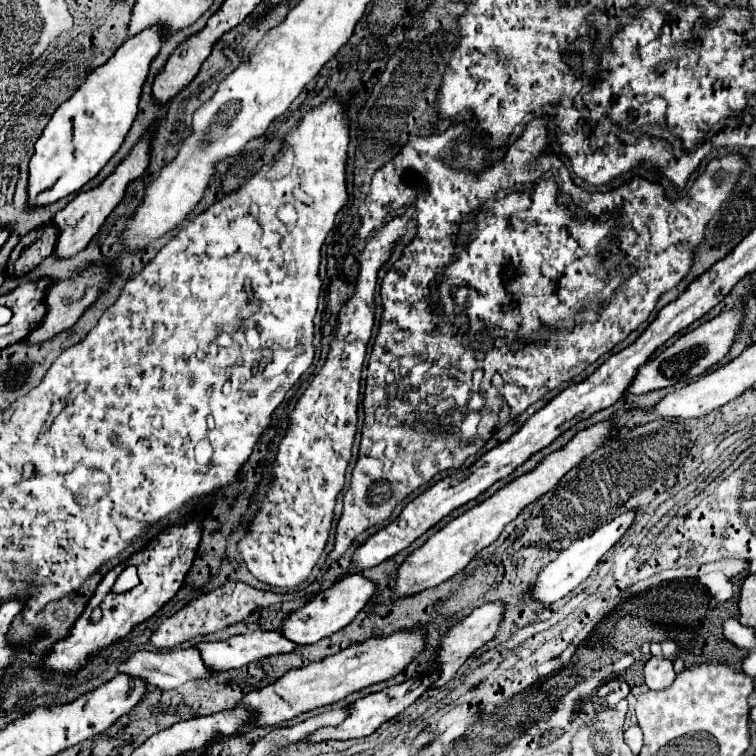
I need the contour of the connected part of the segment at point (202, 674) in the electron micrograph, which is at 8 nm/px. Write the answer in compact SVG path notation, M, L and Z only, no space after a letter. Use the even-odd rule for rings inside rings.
M172 648L172 650L158 650L158 652L138 650L118 666L118 672L140 678L150 688L160 688L160 690L178 688L190 680L206 680L212 674L210 668L204 668L204 662L196 648Z

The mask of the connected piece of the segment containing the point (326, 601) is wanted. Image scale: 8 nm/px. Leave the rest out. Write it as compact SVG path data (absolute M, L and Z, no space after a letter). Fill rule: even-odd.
M352 574L352 576L344 576L340 578L336 584L332 584L328 590L318 592L306 606L296 608L290 612L290 616L282 622L280 626L280 634L288 640L292 640L298 646L308 646L314 644L326 636L332 636L334 632L342 630L344 626L348 626L352 622L352 618L366 606L366 602L372 598L374 594L374 584L370 580L366 580L362 574Z

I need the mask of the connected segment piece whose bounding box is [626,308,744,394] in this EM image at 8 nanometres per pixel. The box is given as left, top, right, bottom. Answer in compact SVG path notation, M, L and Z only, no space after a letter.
M738 308L738 310L732 310L732 312L724 312L724 314L716 316L714 320L704 322L696 330L682 334L662 354L658 354L656 358L648 360L646 364L642 364L638 368L632 384L626 388L626 394L646 394L646 392L652 392L652 390L658 390L658 388L684 384L686 378L696 378L696 376L702 376L704 372L708 372L710 366L714 366L718 360L722 360L730 352L732 340L740 330L742 310L744 308Z

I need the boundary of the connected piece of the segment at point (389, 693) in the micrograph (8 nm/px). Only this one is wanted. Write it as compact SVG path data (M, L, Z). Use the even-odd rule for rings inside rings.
M436 672L434 674L420 674L418 678L412 678L412 680L406 680L402 684L396 684L396 686L390 686L390 688L384 688L382 692L376 692L376 694L368 694L360 700L354 700L352 704L348 704L348 716L346 720L340 724L340 726L328 726L328 728L320 728L316 732L312 732L312 736L308 740L304 740L306 744L316 744L316 742L324 742L324 740L352 740L352 738L364 738L364 736L370 736L380 724L388 722L390 718L394 718L396 714L404 712L412 702L416 702L432 684L432 680L436 680Z

